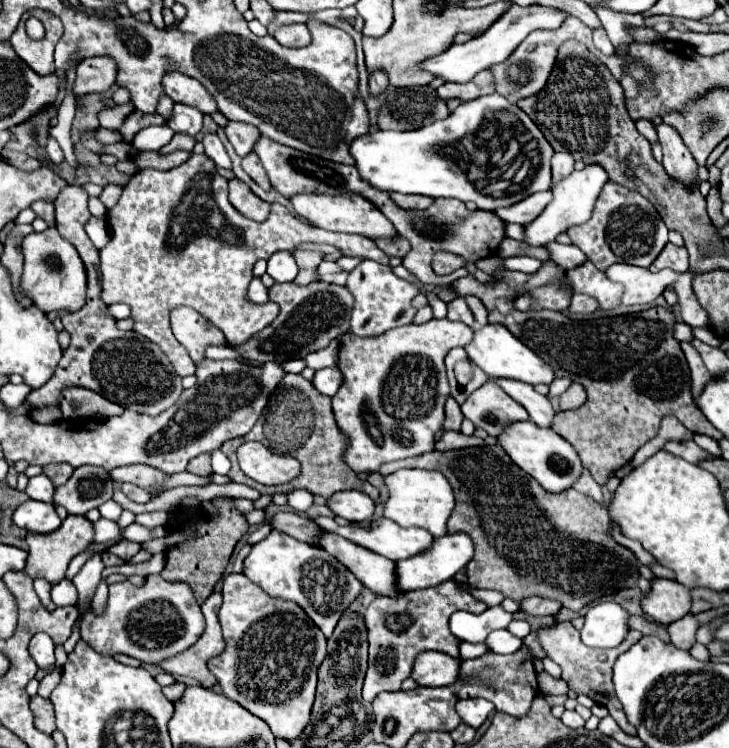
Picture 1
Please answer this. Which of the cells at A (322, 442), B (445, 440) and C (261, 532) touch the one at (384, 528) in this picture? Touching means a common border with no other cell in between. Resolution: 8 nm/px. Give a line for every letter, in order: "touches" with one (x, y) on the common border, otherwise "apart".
A: apart
B: apart
C: apart

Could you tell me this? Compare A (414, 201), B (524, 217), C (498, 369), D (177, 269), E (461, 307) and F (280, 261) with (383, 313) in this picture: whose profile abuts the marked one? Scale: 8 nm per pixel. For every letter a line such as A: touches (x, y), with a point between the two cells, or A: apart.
A: apart
B: apart
C: apart
D: touches (376, 261)
E: apart
F: apart

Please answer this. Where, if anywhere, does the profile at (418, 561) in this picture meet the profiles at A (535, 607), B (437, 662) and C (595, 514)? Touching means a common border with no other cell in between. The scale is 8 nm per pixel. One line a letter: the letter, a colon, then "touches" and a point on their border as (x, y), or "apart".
A: apart
B: apart
C: touches (470, 538)

